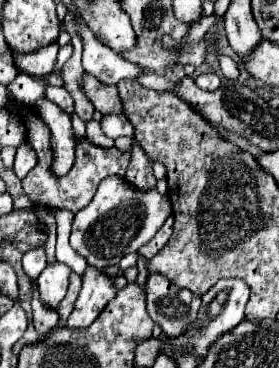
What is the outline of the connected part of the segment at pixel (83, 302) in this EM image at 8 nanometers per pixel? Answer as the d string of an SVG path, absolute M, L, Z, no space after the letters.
M88 266L82 276L82 290L74 304L74 310L66 322L66 326L74 328L86 328L90 326L98 314L104 310L104 306L116 296L114 278L104 274L98 268Z

